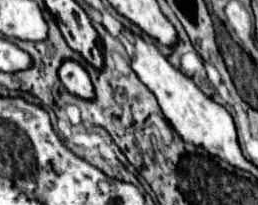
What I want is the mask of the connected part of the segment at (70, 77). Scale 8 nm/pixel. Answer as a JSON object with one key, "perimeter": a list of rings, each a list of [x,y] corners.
{"perimeter":[[[64,61],[58,75],[60,75],[60,81],[64,83],[64,87],[72,95],[78,95],[80,99],[94,99],[94,87],[90,83],[90,77],[78,63]]]}

